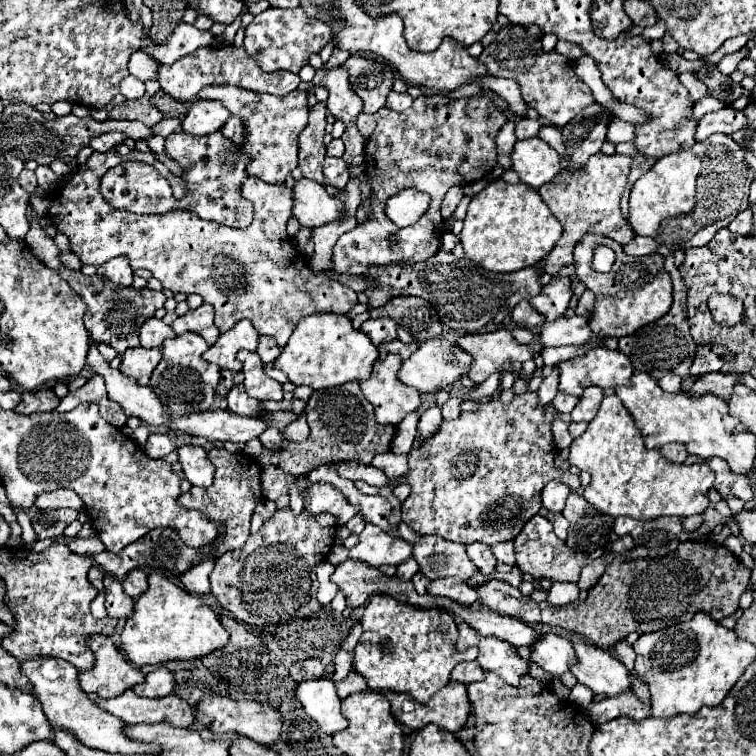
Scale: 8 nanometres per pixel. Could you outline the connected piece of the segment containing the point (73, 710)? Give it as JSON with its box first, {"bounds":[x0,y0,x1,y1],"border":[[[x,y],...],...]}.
{"bounds":[21,657,157,755],"border":[[[33,657],[21,663],[21,673],[29,679],[33,695],[41,701],[43,713],[53,729],[63,729],[71,733],[79,743],[121,755],[135,755],[135,753],[157,753],[157,745],[143,745],[139,741],[131,741],[123,735],[123,721],[109,715],[107,711],[99,709],[85,691],[81,691],[77,681],[77,669],[67,661],[55,661],[49,657]]]}

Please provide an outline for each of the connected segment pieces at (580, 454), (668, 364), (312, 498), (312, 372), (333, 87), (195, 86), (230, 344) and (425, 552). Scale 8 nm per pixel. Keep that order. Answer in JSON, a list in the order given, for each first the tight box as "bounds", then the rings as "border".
[{"bounds":[569,395,715,519],"border":[[[617,395],[605,397],[587,431],[573,439],[569,447],[569,465],[591,475],[591,483],[585,487],[583,497],[609,517],[629,515],[633,519],[657,519],[661,515],[703,513],[707,507],[705,493],[713,487],[715,479],[705,463],[671,465],[671,461],[661,457],[659,449],[647,449],[635,427],[633,415],[623,407]]]},{"bounds":[619,255,697,379],"border":[[[669,255],[665,259],[665,269],[669,271],[671,281],[673,281],[673,305],[671,305],[671,309],[661,319],[641,327],[633,335],[619,339],[619,351],[631,359],[633,367],[637,371],[645,371],[645,373],[653,375],[655,379],[661,379],[667,371],[673,371],[681,377],[689,375],[689,367],[693,363],[693,355],[697,349],[697,345],[689,333],[689,323],[687,323],[687,305],[685,305],[687,289],[685,289],[683,277],[679,275],[679,269],[675,267],[673,255]]]},{"bounds":[303,483,359,525],"border":[[[307,483],[303,489],[305,511],[309,513],[331,513],[343,525],[353,515],[359,513],[359,507],[353,507],[331,483]]]},{"bounds":[275,313,379,389],"border":[[[315,313],[301,319],[275,361],[275,367],[285,371],[293,385],[307,385],[311,389],[337,387],[347,381],[363,381],[369,377],[375,359],[379,357],[377,347],[353,327],[347,315]]]},{"bounds":[313,65,363,125],"border":[[[323,65],[321,69],[317,69],[313,83],[323,85],[329,91],[327,109],[333,113],[333,117],[341,119],[345,125],[349,125],[351,121],[357,121],[357,115],[363,103],[349,85],[349,75],[345,65],[339,65],[335,69],[329,69],[327,65]]]},{"bounds":[159,45,301,103],"border":[[[227,45],[227,49],[223,49],[223,51],[215,51],[211,47],[201,47],[201,49],[197,49],[195,55],[185,55],[179,63],[169,65],[169,69],[163,69],[163,65],[159,65],[161,89],[181,103],[191,103],[191,99],[195,99],[197,93],[209,85],[235,85],[235,87],[243,87],[249,91],[257,91],[257,93],[287,95],[293,89],[297,89],[299,83],[301,83],[301,79],[297,73],[289,73],[289,71],[265,73],[257,65],[257,61],[253,61],[253,57],[249,57],[245,53],[243,47],[235,47],[235,45]]]},{"bounds":[203,319,259,371],"border":[[[243,319],[233,329],[229,329],[227,333],[221,333],[217,343],[203,353],[203,359],[207,363],[219,365],[221,369],[241,371],[241,363],[237,361],[237,351],[239,349],[255,351],[257,339],[259,339],[259,335],[253,329],[253,325],[247,319]]]},{"bounds":[413,537,477,581],"border":[[[423,537],[413,545],[413,557],[419,563],[419,573],[429,581],[455,577],[459,581],[467,581],[477,573],[473,569],[473,561],[469,561],[465,545],[445,541],[443,537]]]}]

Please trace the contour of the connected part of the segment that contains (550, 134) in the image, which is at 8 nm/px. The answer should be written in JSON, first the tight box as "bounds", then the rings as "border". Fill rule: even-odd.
{"bounds":[538,126,635,275],"border":[[[549,126],[548,129],[540,129],[538,136],[553,147],[562,157],[561,171],[557,177],[543,185],[539,189],[541,199],[545,201],[545,205],[551,209],[551,213],[563,223],[565,231],[561,235],[561,239],[557,241],[557,245],[551,249],[551,253],[545,257],[545,273],[553,275],[557,273],[561,267],[571,265],[574,262],[573,250],[577,241],[589,231],[589,233],[597,233],[597,235],[605,235],[615,239],[619,245],[627,245],[635,233],[633,229],[627,225],[619,201],[621,195],[627,187],[627,177],[633,165],[633,157],[629,155],[603,155],[597,153],[593,157],[589,157],[587,165],[581,169],[579,175],[569,173],[569,159],[567,159],[566,149],[562,140],[562,135],[559,129],[555,126]]]}

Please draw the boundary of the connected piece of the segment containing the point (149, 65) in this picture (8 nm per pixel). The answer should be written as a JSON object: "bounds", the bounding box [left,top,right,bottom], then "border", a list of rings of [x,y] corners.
{"bounds":[129,51,157,81],"border":[[[133,51],[131,57],[129,57],[129,73],[139,77],[141,81],[147,81],[147,79],[157,79],[157,67],[155,67],[155,61],[143,53],[143,51]]]}

